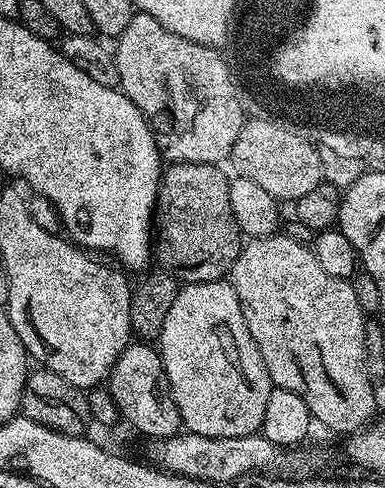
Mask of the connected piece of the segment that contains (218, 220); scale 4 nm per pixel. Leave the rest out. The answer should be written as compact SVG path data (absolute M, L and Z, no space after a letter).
M178 161L169 164L163 170L160 178L160 188L156 195L156 204L154 206L154 261L156 261L161 270L166 273L171 273L177 281L181 283L195 283L198 281L219 281L227 278L232 272L232 264L238 259L242 248L242 234L240 228L236 226L234 219L234 211L230 207L230 187L228 182L230 180L229 174L223 173L223 168L220 165L207 165L206 163L186 163L185 161Z

